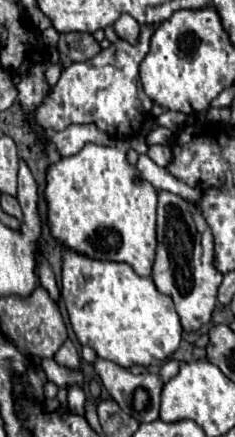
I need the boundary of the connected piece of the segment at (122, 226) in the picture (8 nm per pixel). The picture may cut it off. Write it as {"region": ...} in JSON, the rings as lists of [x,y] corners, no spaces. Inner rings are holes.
{"region":[[[119,141],[115,147],[85,145],[77,155],[59,159],[47,171],[47,203],[49,203],[49,227],[51,235],[65,247],[85,253],[87,257],[97,257],[103,261],[125,261],[137,275],[149,277],[153,259],[155,259],[155,209],[157,209],[157,191],[145,181],[137,167],[127,163],[127,141]]]}

